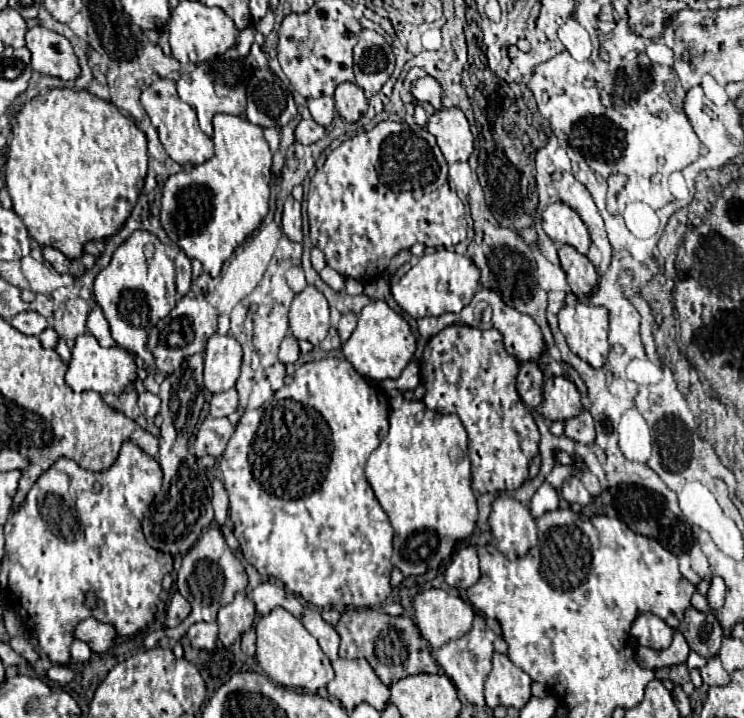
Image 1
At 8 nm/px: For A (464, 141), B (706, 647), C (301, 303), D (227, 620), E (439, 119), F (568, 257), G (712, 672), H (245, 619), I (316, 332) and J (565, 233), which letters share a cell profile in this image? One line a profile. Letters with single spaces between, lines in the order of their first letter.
A E
B
C I
D H
F
G
J

